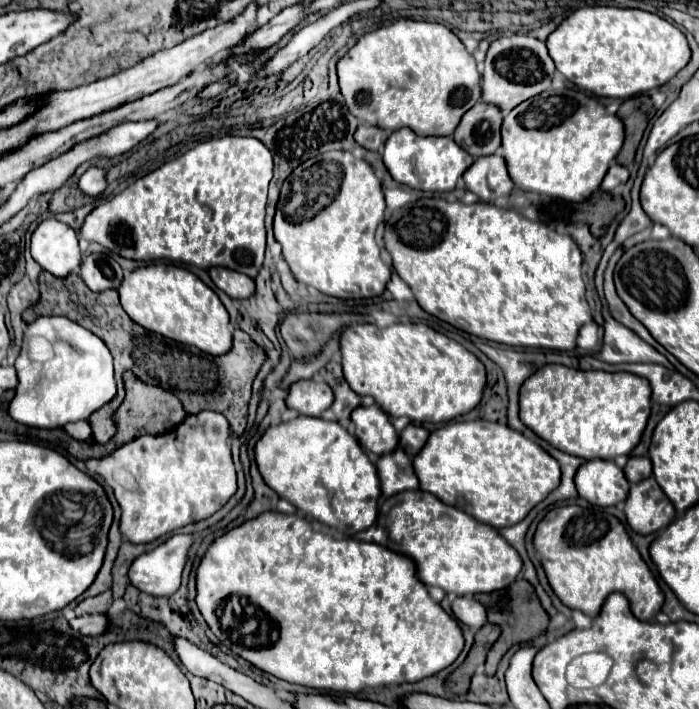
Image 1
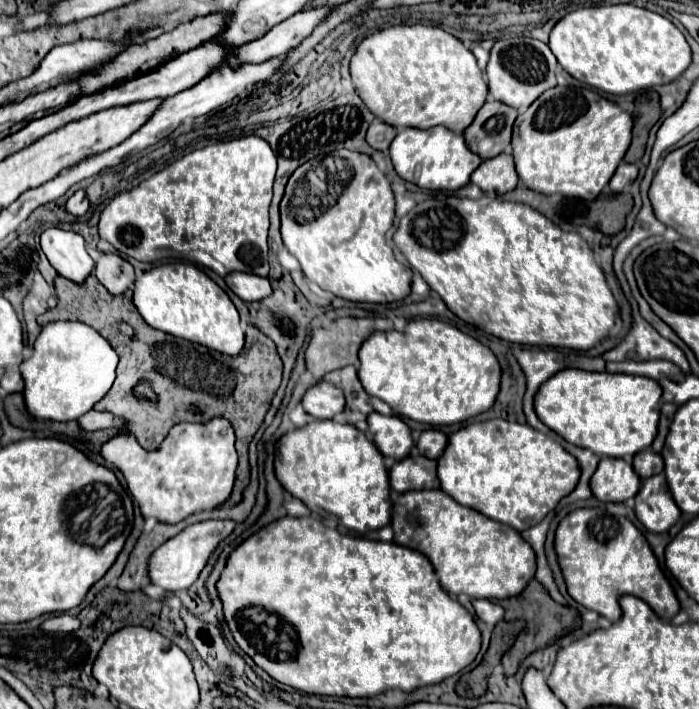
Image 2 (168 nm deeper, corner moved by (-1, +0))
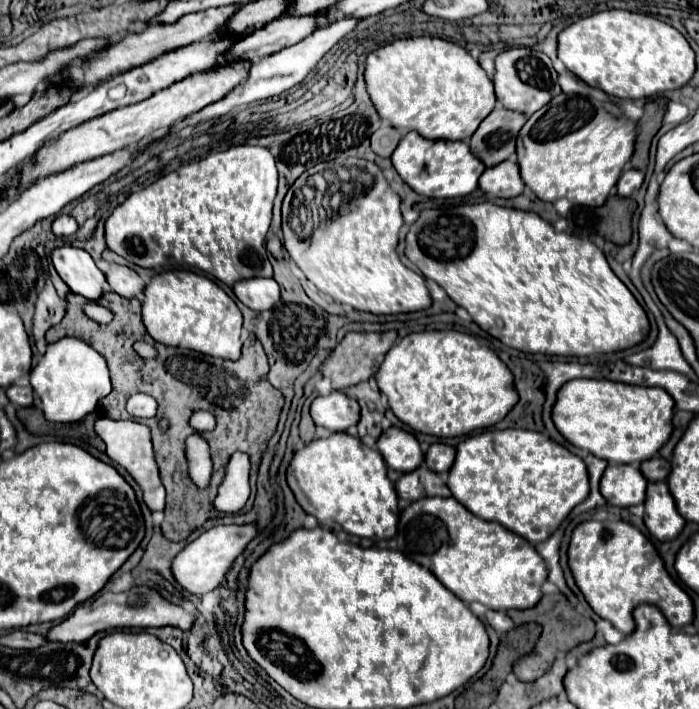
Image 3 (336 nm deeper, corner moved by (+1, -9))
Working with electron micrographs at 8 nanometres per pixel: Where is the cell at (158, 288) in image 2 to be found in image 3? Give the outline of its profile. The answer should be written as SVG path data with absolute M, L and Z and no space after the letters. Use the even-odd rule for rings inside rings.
M165 271L155 275L143 291L143 325L163 345L183 347L221 359L241 357L241 311L235 301L209 277L193 271Z

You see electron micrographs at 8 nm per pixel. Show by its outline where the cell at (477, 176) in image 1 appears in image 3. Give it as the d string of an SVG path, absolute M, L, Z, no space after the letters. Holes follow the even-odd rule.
M507 159L495 167L485 169L485 173L479 179L479 189L483 193L489 193L493 197L517 197L523 191L523 181L519 177L519 167L515 161Z

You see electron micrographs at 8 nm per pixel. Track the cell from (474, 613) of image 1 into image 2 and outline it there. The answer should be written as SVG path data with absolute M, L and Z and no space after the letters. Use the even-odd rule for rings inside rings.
M473 600L473 608L475 608L477 616L489 626L495 626L499 620L503 620L505 610L499 604L493 604L489 600Z

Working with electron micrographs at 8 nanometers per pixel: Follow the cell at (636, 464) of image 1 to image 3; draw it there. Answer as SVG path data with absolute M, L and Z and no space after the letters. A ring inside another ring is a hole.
M659 455L647 459L647 461L643 461L643 463L639 465L639 471L643 473L643 477L645 477L647 481L663 481L663 479L667 479L669 469L671 469L669 461L665 461L665 459L659 457Z

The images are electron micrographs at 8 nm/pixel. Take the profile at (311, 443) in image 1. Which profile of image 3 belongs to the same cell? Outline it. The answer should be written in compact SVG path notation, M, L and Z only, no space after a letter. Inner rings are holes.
M341 431L329 435L327 439L315 439L307 443L303 449L295 451L291 459L287 469L287 483L297 503L305 509L305 513L317 517L321 525L339 523L343 531L369 539L391 539L397 531L397 517L399 517L397 493L387 477L387 465L379 451L363 445L357 437L351 437Z

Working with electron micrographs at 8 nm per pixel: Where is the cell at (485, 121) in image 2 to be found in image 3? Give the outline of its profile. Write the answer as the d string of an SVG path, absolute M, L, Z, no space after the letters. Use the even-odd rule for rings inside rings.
M493 109L483 121L481 121L481 125L479 125L479 129L473 133L473 137L471 137L471 153L477 157L477 159L481 159L481 161L485 161L485 167L495 167L495 165L499 165L501 161L505 161L505 159L509 159L513 153L515 153L515 137L517 137L517 133L519 133L519 129L523 127L523 123L525 123L527 119L521 115L521 113L517 113L517 111L507 111L507 109Z

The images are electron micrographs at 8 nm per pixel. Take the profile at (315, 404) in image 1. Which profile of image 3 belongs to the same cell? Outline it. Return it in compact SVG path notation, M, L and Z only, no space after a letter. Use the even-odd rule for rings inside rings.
M341 391L317 397L311 403L311 417L315 425L329 431L345 431L359 421L359 405Z

